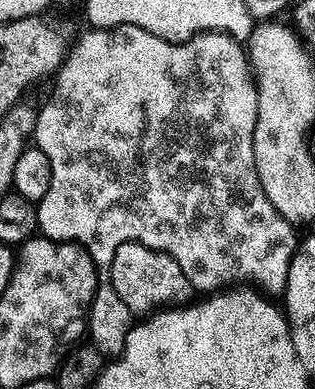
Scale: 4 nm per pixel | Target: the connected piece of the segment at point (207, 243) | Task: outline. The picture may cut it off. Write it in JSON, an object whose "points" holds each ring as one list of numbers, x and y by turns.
{"points":[[120,25,109,30,90,28,88,32,81,38,78,36,72,44,64,64,52,82,53,90,50,91,45,106,37,109,32,140,35,147,43,151,51,167,51,187,47,187,47,195,36,202,40,236,49,237,55,242,73,242,92,257,94,265,101,271,107,271,111,267,115,251,120,245,138,241,141,245,171,255,171,259,179,263,183,275,187,275,194,290,219,291,238,283,248,283,269,295,284,294,287,271,293,252,299,244,299,237,293,234,296,233,294,225,283,219,283,215,279,215,275,207,271,207,271,199,267,199,259,183,259,171,255,171,253,140,258,90,246,69,246,50,225,33,201,33,189,41,174,43,159,39,134,25]]}

